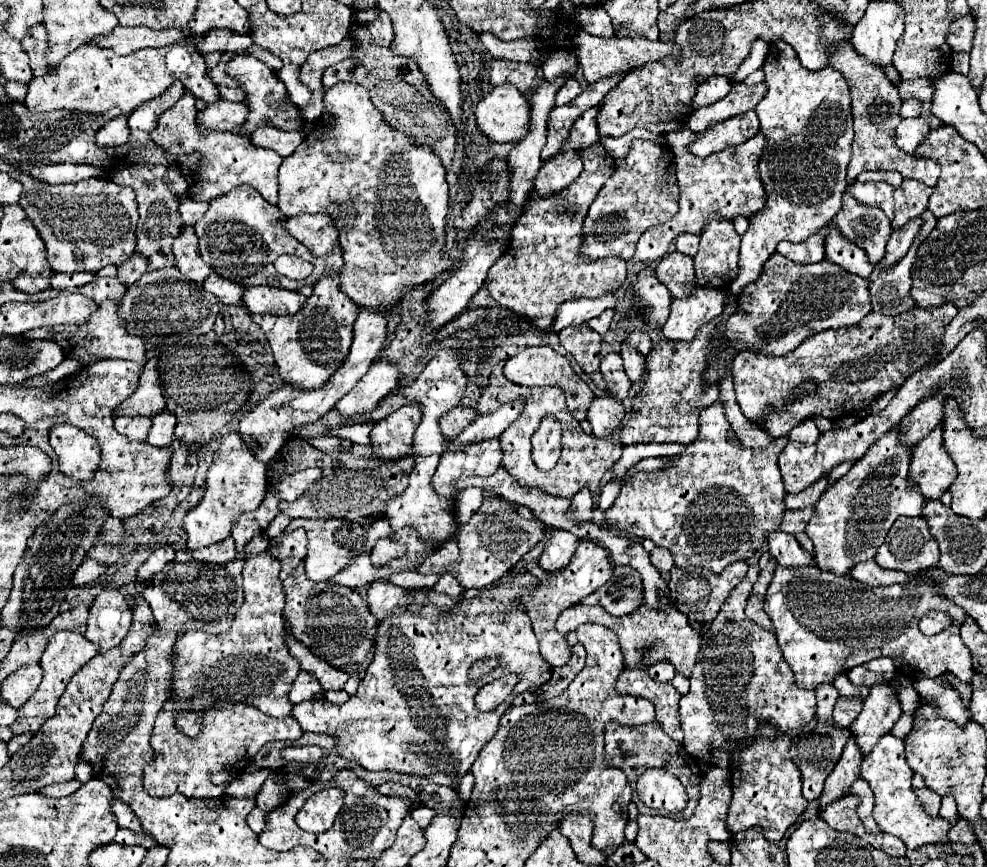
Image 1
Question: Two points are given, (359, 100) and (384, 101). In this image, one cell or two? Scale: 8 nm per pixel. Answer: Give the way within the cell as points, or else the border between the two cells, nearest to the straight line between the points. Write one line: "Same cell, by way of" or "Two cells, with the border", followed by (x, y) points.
Two cells, with the border (326, 91), (339, 82), (352, 82), (364, 86), (369, 93), (371, 102), (383, 115), (384, 123), (405, 135)

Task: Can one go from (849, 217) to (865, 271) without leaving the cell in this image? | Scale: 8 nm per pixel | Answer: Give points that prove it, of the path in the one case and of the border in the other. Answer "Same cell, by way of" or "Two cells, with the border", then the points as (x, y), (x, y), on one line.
Two cells, with the border (831, 223), (837, 227), (843, 238), (862, 248), (867, 253), (869, 262), (875, 266)

